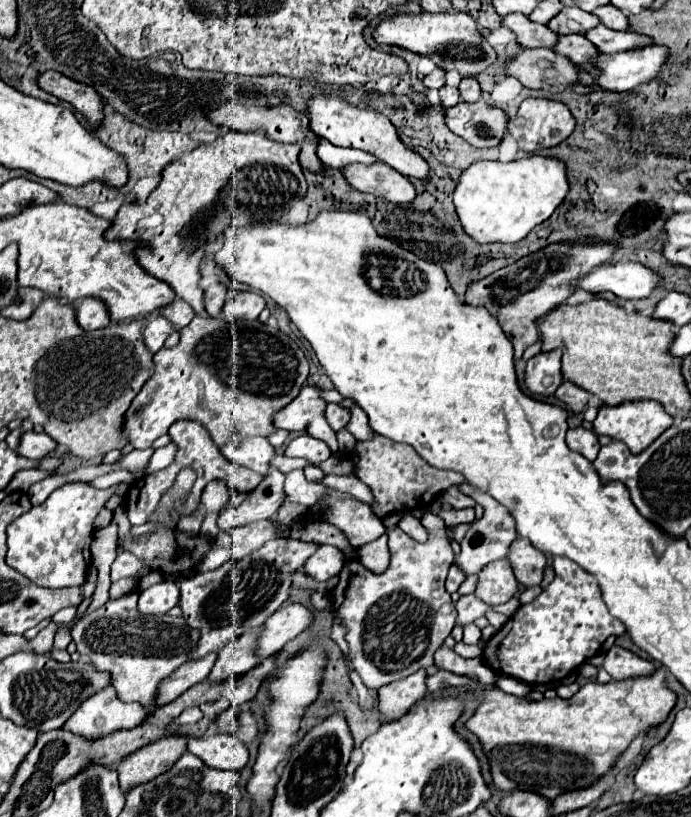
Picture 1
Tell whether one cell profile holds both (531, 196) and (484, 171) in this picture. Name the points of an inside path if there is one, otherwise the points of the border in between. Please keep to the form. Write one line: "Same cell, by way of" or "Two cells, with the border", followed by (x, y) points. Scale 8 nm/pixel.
Same cell, by way of (531, 193)

